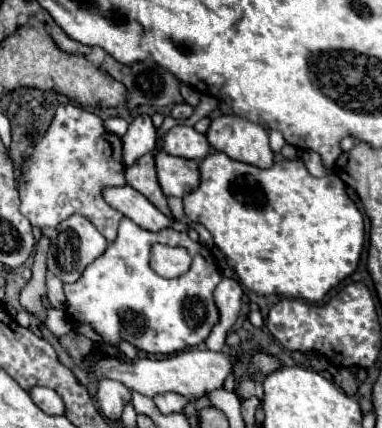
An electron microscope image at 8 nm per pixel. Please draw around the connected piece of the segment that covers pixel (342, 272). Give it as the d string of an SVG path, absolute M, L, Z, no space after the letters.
M219 151L205 157L199 171L201 185L183 199L185 215L209 229L215 245L225 253L241 285L249 291L319 303L333 287L355 273L365 243L363 215L349 199L345 183L337 173L317 179L305 169L301 159L285 159L269 169L259 169L233 161Z

